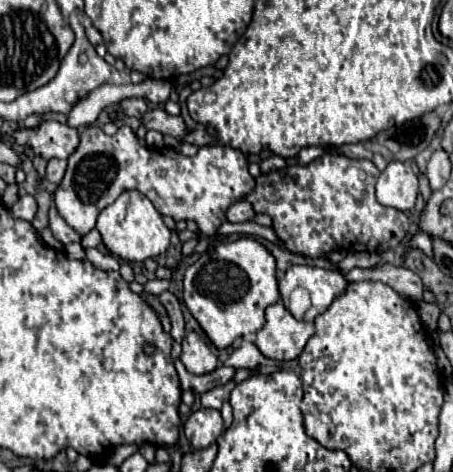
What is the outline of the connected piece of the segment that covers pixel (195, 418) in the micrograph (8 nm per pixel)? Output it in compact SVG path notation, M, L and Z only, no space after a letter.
M201 408L193 412L187 418L183 432L195 450L215 444L215 440L223 434L223 420L221 420L219 410Z

